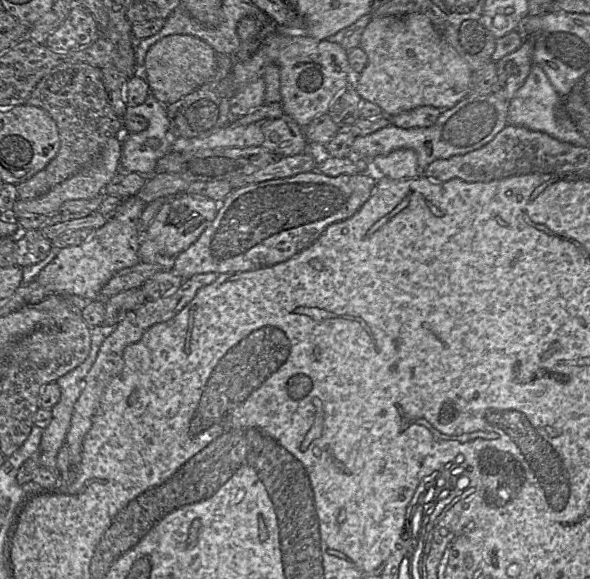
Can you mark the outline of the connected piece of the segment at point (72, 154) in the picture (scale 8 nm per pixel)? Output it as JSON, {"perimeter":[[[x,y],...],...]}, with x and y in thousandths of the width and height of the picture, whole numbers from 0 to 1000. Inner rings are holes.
{"perimeter":[[[114,107],[86,119],[63,143],[44,180],[76,190],[93,209],[102,237],[95,269],[76,290],[27,320],[29,340],[46,345],[134,299],[163,276],[183,242],[208,230],[208,207],[192,192],[173,140],[171,119],[139,107]]]}

